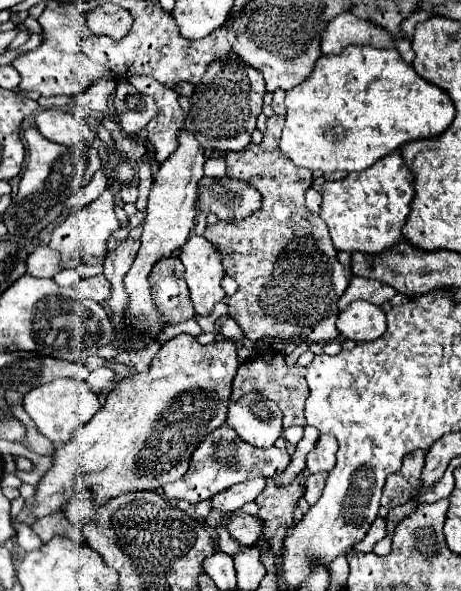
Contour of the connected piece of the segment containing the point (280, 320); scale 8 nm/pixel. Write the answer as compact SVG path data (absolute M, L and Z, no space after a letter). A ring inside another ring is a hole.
M272 115L268 119L268 127L260 145L250 143L242 151L226 153L226 175L230 179L240 179L254 187L262 195L262 207L250 217L208 225L204 237L220 249L226 273L238 283L238 291L228 299L228 315L240 325L248 339L258 341L262 337L270 337L290 339L294 343L300 339L310 343L326 343L334 341L340 335L336 329L336 319L340 315L338 299L344 295L352 273L350 267L338 261L338 251L332 245L328 227L322 217L312 213L304 205L304 193L312 185L312 171L292 165L292 161L288 161L288 157L280 151L278 143L282 135L282 125L284 117Z

